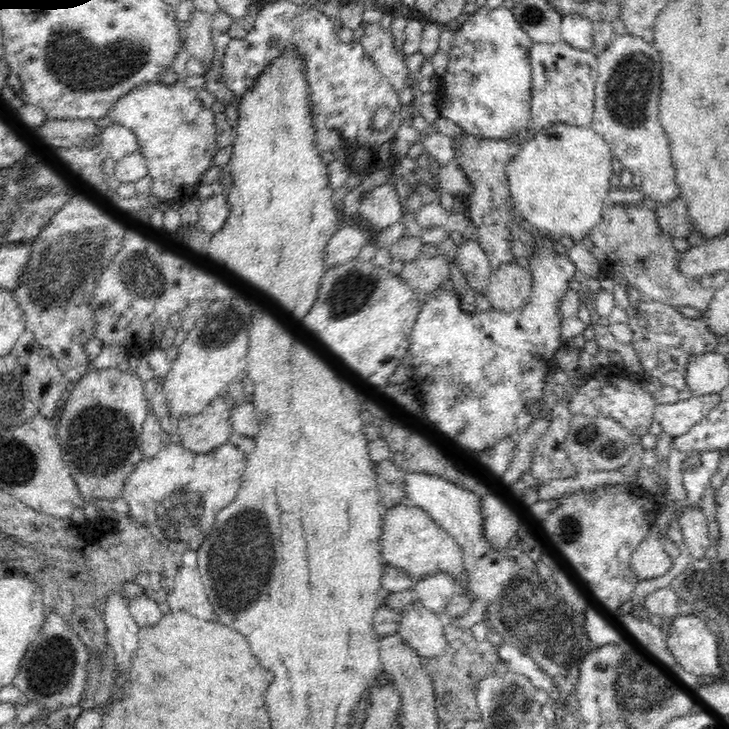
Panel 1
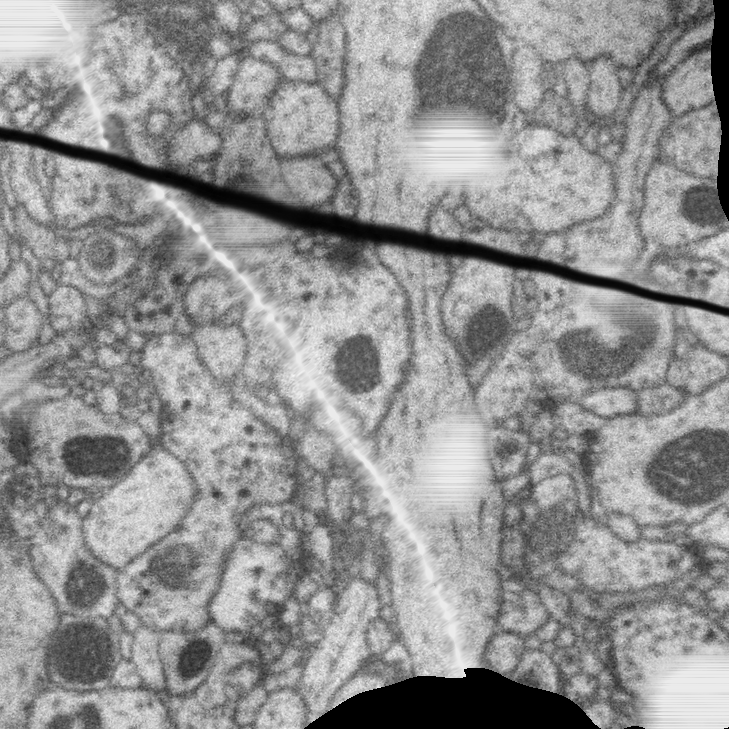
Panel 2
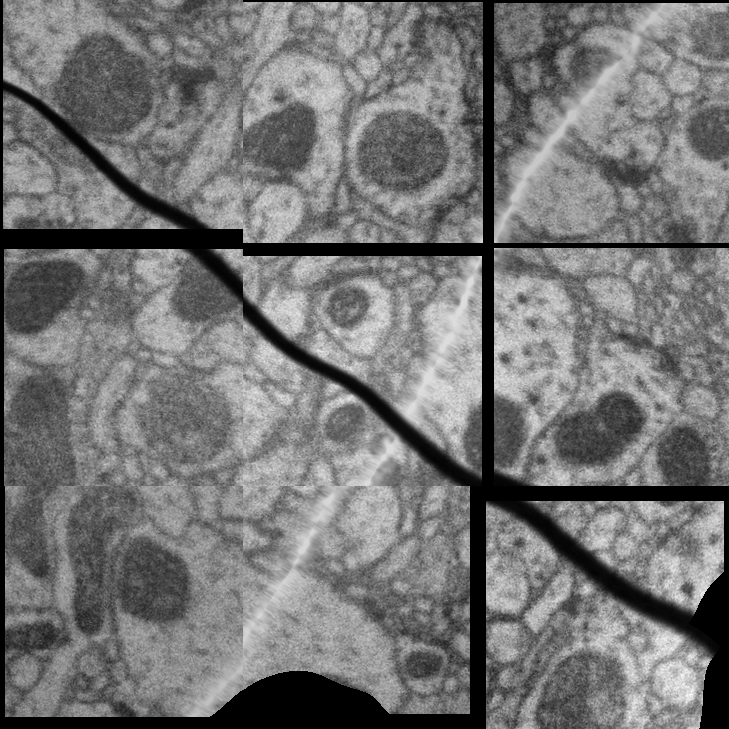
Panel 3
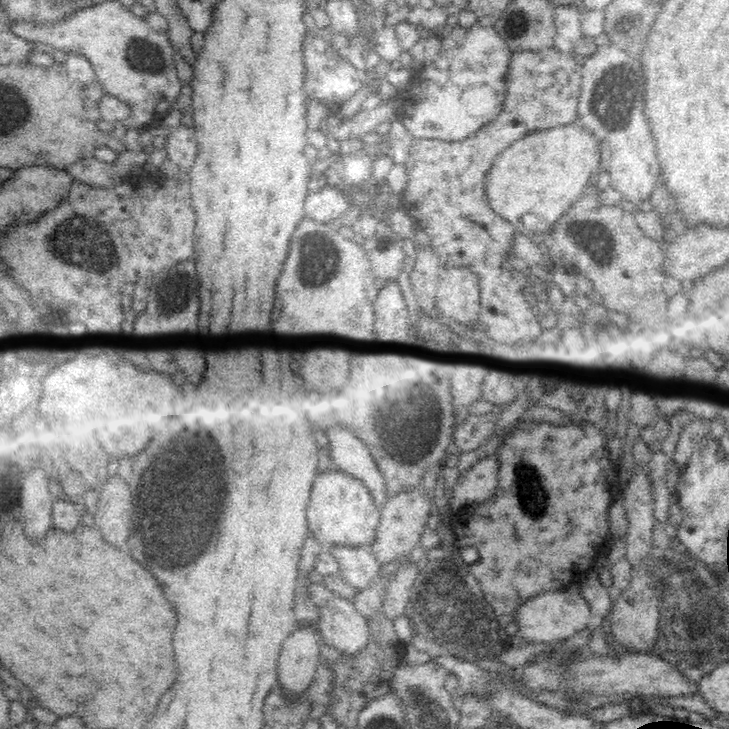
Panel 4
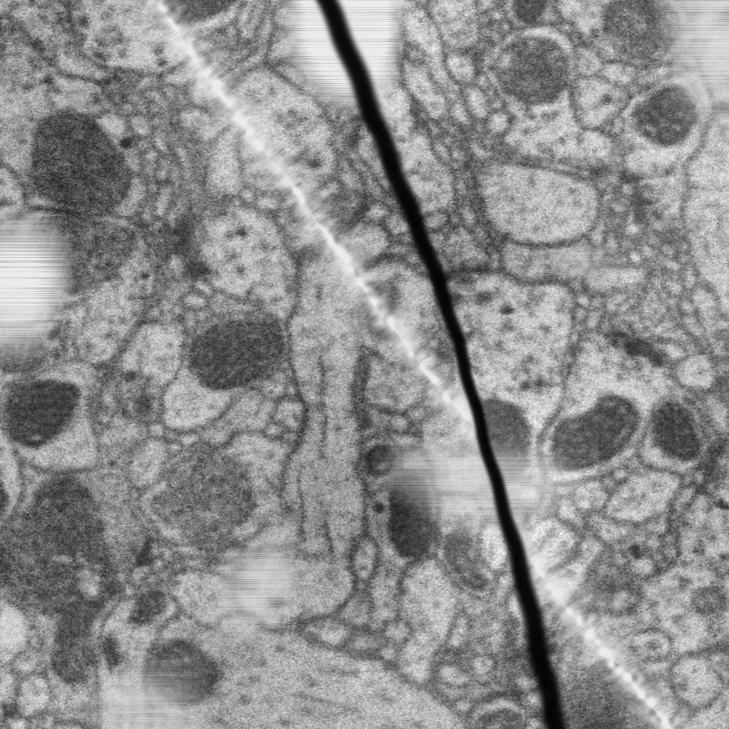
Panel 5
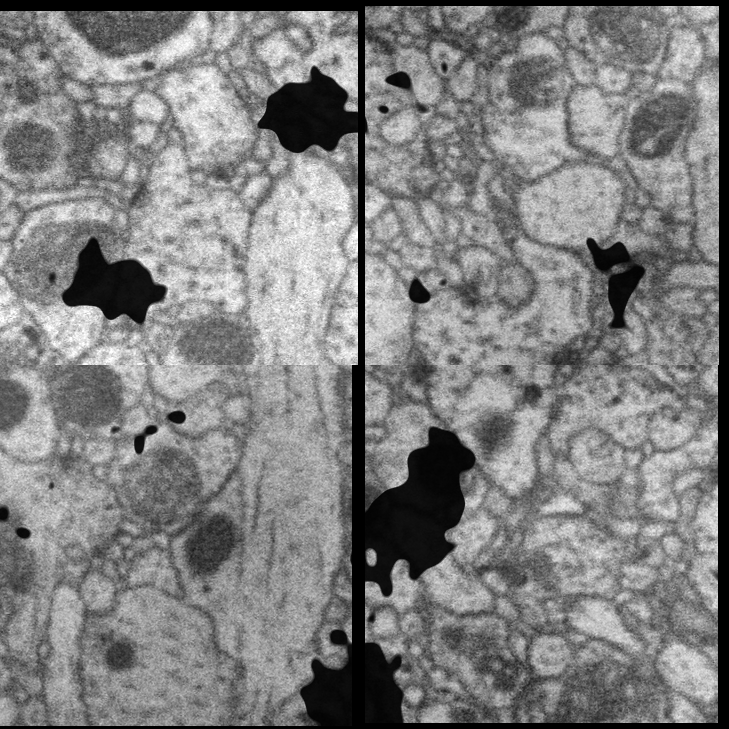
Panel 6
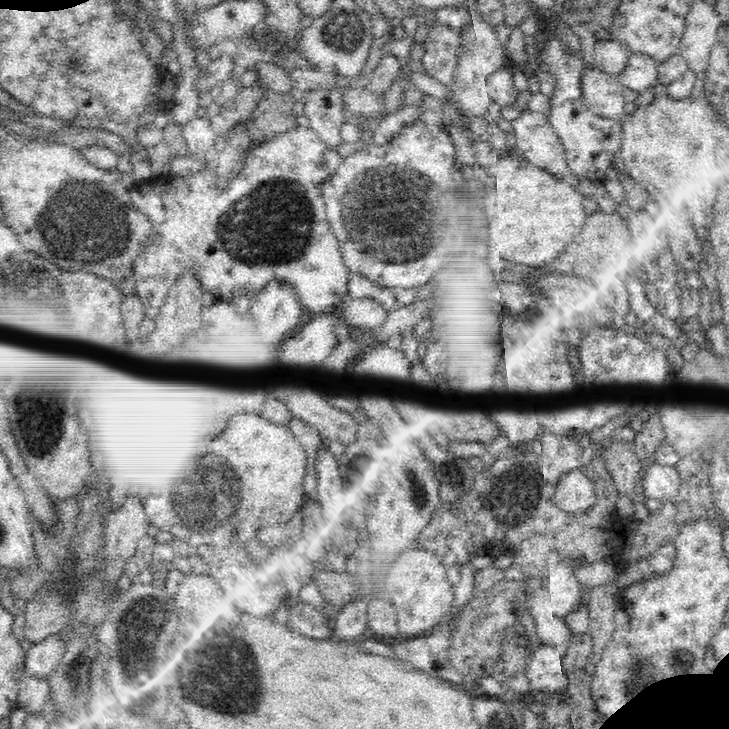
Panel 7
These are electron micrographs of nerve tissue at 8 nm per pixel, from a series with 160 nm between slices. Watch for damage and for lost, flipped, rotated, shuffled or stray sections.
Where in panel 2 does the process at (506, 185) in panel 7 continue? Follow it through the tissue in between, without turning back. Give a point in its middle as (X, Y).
(141, 508)

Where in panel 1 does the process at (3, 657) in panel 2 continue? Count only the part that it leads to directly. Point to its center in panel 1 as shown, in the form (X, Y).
(728, 40)

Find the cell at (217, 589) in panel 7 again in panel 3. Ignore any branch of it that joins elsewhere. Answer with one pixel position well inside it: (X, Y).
(168, 499)

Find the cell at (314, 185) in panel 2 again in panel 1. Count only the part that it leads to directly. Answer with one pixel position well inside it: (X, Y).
(489, 571)

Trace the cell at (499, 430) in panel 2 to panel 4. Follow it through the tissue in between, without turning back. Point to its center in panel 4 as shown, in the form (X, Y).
(183, 148)

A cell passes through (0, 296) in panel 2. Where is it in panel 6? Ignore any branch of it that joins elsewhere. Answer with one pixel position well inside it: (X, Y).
(670, 430)

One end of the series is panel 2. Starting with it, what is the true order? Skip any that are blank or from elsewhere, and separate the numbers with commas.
2, 4, 1, 6, 5, 3, 7

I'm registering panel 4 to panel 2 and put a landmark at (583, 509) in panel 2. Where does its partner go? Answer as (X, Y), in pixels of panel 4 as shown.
(104, 82)

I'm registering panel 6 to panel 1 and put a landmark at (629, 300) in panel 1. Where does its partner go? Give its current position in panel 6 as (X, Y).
(637, 306)

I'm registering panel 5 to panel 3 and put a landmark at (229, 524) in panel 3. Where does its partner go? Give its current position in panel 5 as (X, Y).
(272, 609)

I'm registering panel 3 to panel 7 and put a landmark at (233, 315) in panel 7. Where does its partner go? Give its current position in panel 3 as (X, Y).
(235, 211)

